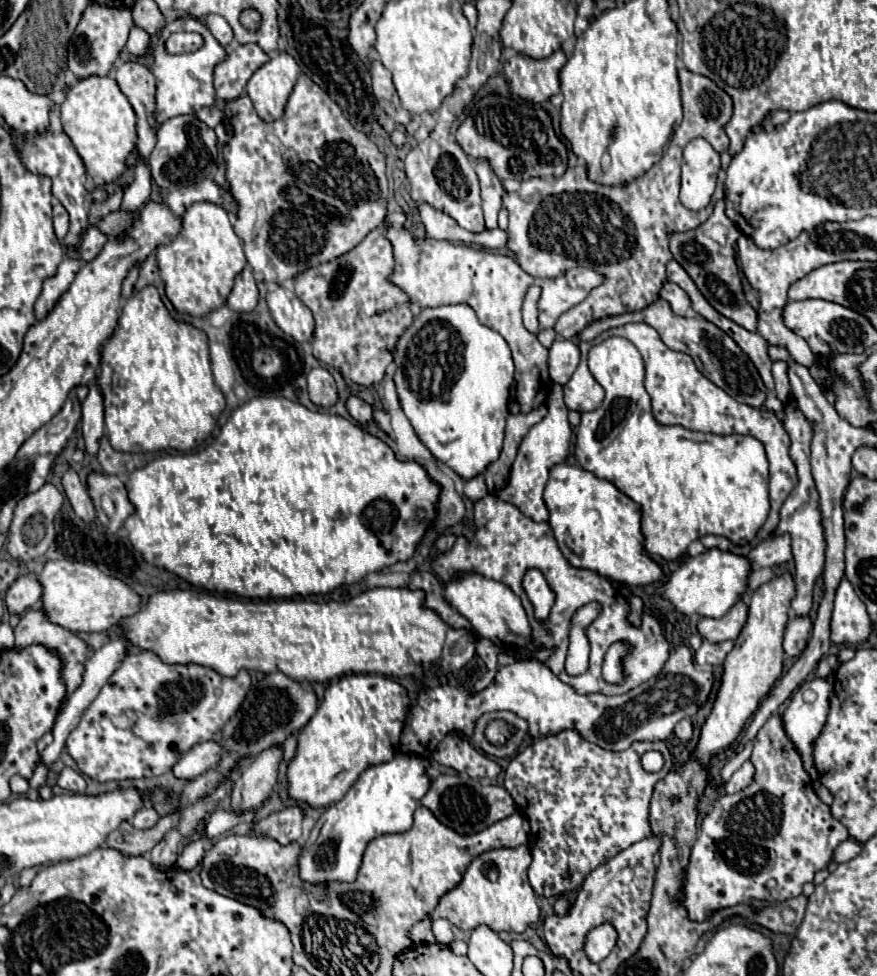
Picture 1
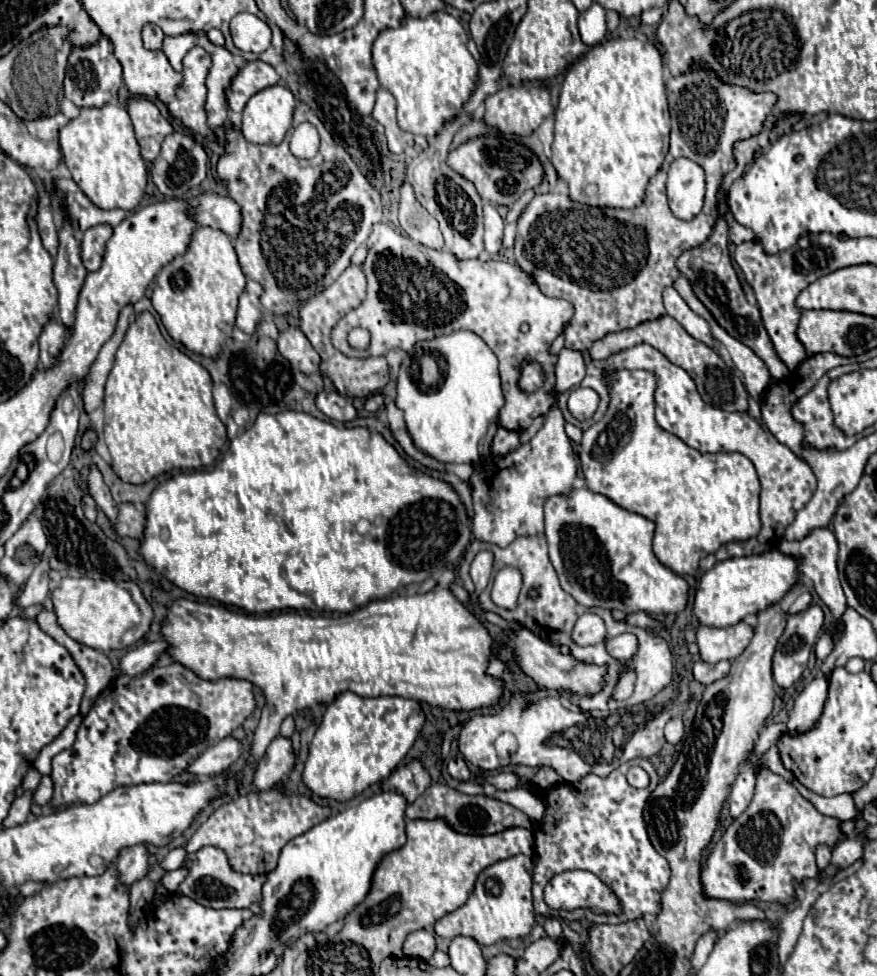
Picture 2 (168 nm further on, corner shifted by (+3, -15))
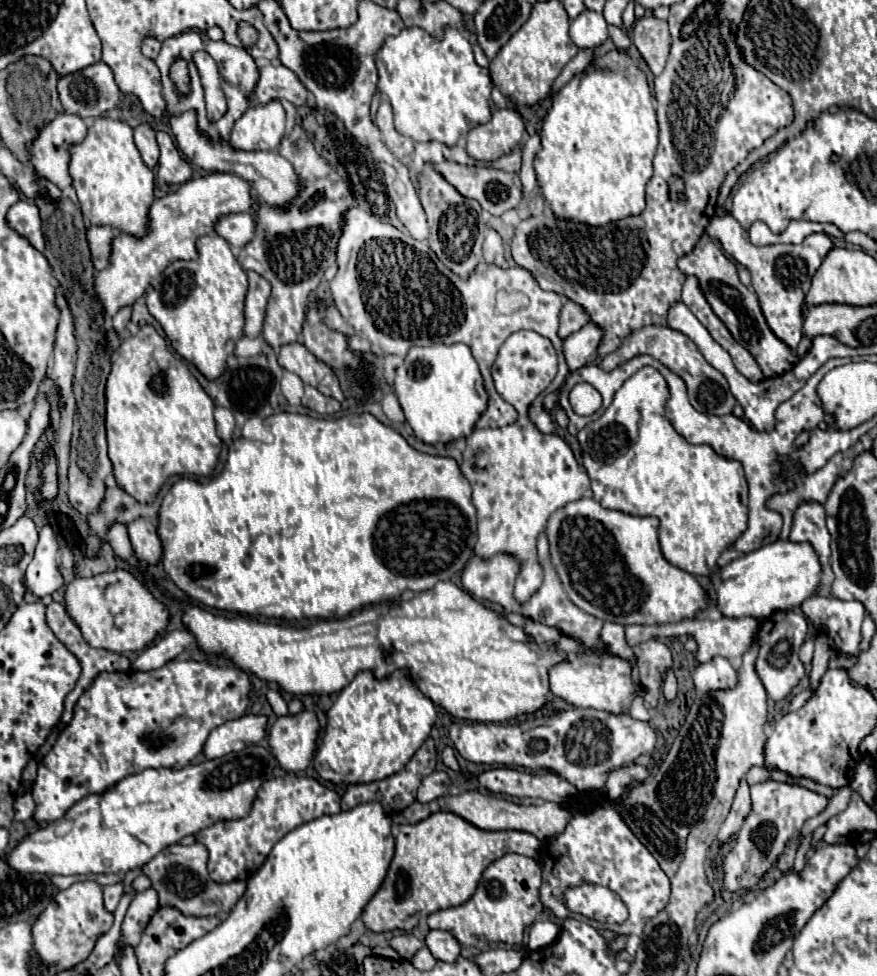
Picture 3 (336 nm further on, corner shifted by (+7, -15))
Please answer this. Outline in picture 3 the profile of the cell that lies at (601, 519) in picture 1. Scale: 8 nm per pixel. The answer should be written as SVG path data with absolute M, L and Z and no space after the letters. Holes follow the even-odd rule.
M580 498L556 510L548 520L548 540L552 564L564 584L568 598L584 612L616 622L628 624L670 624L686 618L694 618L706 608L706 590L688 572L672 566L660 552L658 544L658 518L630 516L618 510L602 508L594 498Z

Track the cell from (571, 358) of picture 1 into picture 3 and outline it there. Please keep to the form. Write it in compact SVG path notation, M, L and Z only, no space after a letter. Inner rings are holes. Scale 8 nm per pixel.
M588 322L584 328L564 340L564 356L572 372L592 364L598 358L598 346L602 342L602 336L602 328L598 328L598 324L594 322Z

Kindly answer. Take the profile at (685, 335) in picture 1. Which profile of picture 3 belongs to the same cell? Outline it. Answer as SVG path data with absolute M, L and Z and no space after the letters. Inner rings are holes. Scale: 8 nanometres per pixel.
M646 326L646 328L642 328L642 330L636 330L636 332L632 332L632 334L624 340L624 344L622 344L616 352L612 352L612 354L608 354L608 356L602 358L602 368L604 368L606 372L610 372L610 370L614 370L616 366L624 364L626 360L630 360L630 358L634 358L634 356L638 356L638 354L648 354L648 356L660 360L660 362L662 362L666 368L670 368L674 374L678 374L678 376L686 382L690 404L692 404L698 412L704 412L704 414L718 414L718 416L732 412L736 400L734 400L732 392L728 390L726 378L724 378L716 368L712 368L712 366L704 360L704 356L698 352L698 348L694 346L694 342L692 342L688 336L684 336L682 332L672 330L672 328L666 328L666 326Z

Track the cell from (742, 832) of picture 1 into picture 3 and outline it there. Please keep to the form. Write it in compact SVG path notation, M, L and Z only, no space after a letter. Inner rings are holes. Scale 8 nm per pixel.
M774 780L750 786L750 794L752 794L752 812L744 820L742 830L736 836L736 844L728 852L722 864L724 886L730 892L750 890L752 886L756 886L758 878L762 878L764 872L776 864L776 858L782 854L786 842L798 834L798 830L808 818L820 814L828 804L828 798L822 794L806 790L798 784L784 784Z

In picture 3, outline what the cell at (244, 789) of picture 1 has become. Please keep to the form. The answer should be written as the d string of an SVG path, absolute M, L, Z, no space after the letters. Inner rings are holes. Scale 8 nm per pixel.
M298 712L296 716L280 716L268 734L268 746L284 770L306 770L316 752L320 722L314 712Z

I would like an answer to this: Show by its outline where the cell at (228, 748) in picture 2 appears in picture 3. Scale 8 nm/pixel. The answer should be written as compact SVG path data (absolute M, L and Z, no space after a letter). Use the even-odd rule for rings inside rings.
M244 714L238 720L228 720L210 732L204 744L204 756L214 760L250 744L258 744L266 736L266 722L268 718L262 714Z

